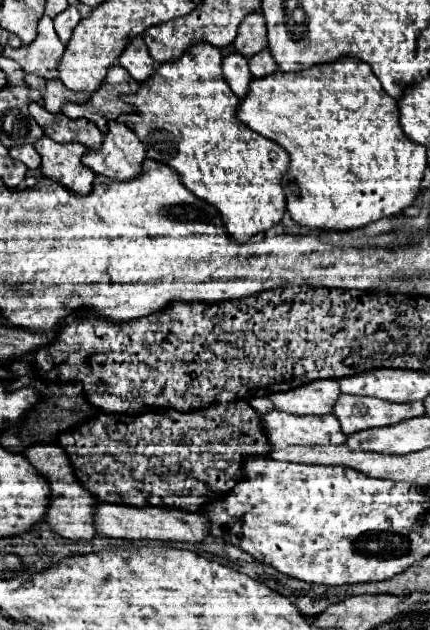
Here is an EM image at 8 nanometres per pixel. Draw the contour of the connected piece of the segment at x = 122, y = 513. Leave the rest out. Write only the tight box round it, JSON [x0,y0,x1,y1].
[95,504,209,544]

